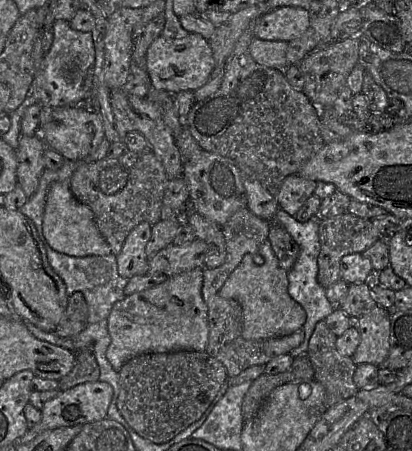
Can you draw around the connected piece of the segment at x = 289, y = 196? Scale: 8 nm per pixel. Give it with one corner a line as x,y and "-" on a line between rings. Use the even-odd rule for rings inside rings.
298,173
287,176
277,196
280,208
294,216
307,199
314,194
316,187
317,181
306,179

